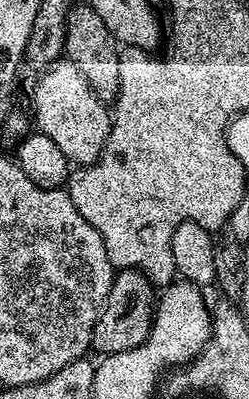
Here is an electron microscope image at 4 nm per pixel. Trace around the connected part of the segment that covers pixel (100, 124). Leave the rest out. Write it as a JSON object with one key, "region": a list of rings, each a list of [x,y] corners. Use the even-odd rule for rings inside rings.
{"region":[[[59,58],[54,61],[47,76],[42,76],[30,92],[30,108],[33,123],[37,131],[43,132],[60,150],[64,150],[66,159],[74,166],[98,163],[110,136],[112,112],[88,86],[88,80],[72,61]],[[51,71],[51,72],[50,72]],[[34,111],[34,116],[33,112]],[[38,123],[38,124],[37,124]]]}

